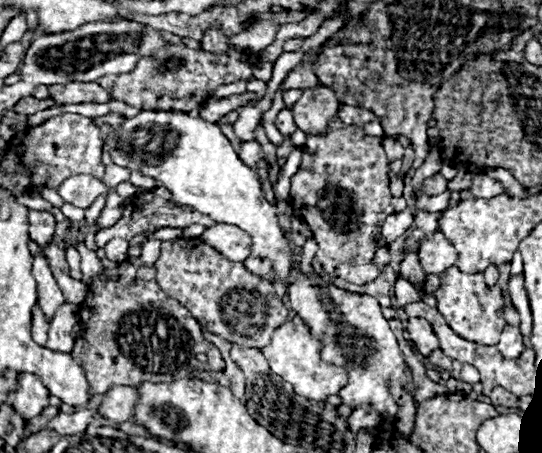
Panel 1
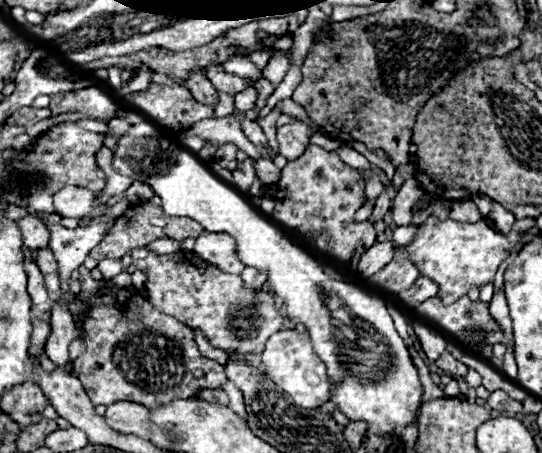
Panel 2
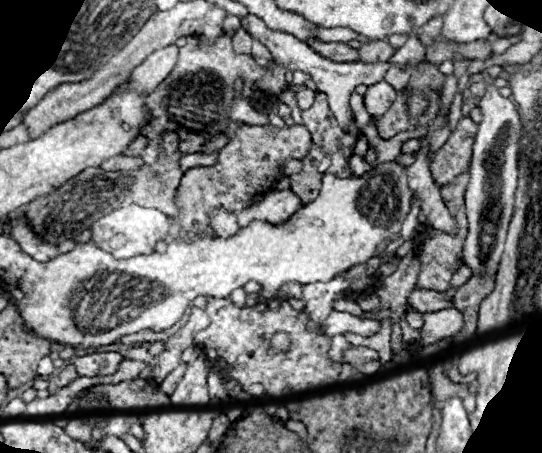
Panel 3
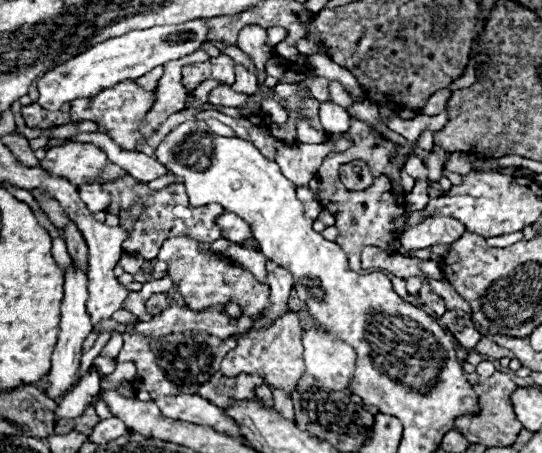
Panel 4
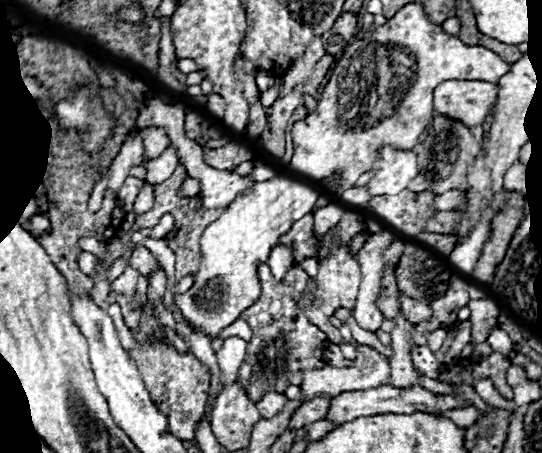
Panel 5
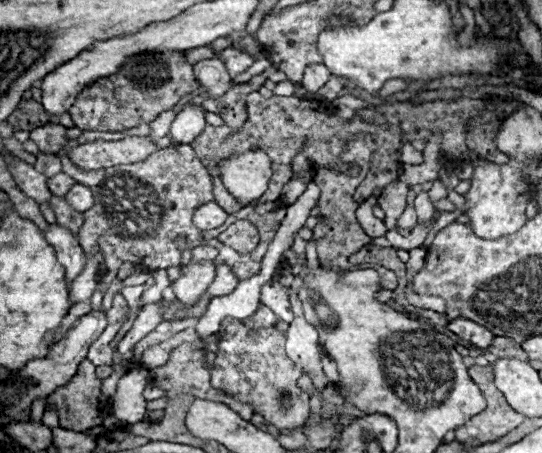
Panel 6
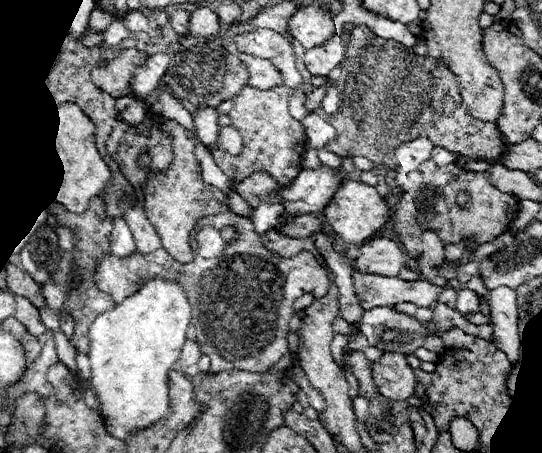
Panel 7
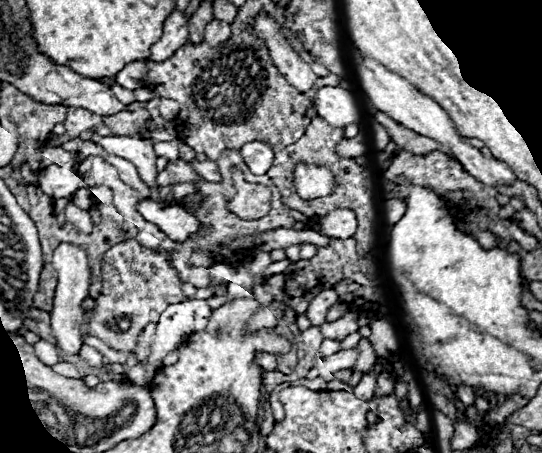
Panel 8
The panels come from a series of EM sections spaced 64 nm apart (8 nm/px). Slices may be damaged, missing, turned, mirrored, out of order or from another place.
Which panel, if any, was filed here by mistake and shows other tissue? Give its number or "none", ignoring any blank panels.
7

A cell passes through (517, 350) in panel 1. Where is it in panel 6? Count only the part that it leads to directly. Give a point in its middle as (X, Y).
(539, 348)

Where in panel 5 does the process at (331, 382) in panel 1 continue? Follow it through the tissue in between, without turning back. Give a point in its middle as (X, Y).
(394, 170)

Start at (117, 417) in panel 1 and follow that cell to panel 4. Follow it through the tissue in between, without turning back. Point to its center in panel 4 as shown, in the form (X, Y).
(190, 408)

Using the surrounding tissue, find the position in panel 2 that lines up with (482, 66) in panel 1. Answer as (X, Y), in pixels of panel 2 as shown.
(465, 90)

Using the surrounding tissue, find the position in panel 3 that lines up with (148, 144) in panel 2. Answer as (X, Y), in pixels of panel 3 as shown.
(394, 192)

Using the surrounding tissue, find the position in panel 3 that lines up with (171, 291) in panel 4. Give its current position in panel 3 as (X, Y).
(263, 115)

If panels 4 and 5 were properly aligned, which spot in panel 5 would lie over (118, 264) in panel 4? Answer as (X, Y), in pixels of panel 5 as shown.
(335, 363)

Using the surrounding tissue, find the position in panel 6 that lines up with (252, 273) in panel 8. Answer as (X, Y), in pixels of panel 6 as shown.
(309, 262)

